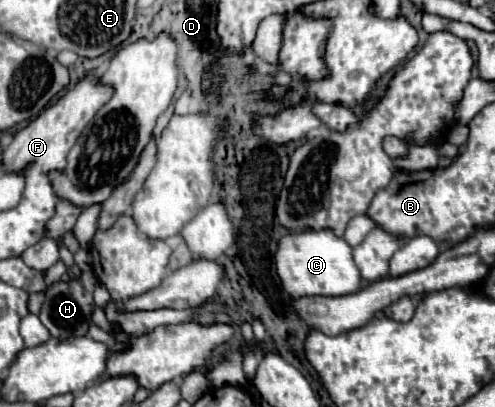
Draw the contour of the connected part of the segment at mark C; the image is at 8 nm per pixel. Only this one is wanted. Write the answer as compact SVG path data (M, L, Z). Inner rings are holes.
M296 232L280 240L278 252L274 256L276 272L284 290L292 298L302 296L346 296L360 290L362 278L352 260L352 248L344 238L334 236L332 232Z

